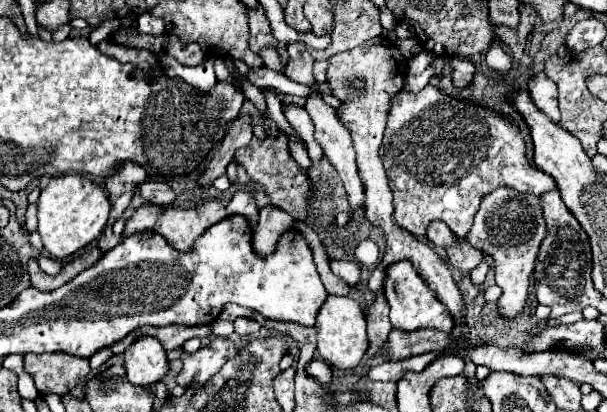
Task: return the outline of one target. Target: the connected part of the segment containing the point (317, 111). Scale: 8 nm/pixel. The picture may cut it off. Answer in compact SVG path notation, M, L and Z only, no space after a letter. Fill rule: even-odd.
M314 94L306 100L306 110L308 114L312 116L314 120L314 126L316 126L316 142L322 146L324 150L324 156L330 160L330 164L336 168L336 172L340 174L342 182L344 182L344 188L346 188L346 194L348 194L348 204L350 208L346 212L338 213L336 215L336 223L339 228L343 227L343 219L350 222L352 214L358 210L358 208L364 208L364 184L360 180L360 174L358 174L358 166L356 166L356 152L354 152L354 146L352 146L352 138L350 138L350 132L340 124L338 120L338 114L334 108L330 108L320 94Z

